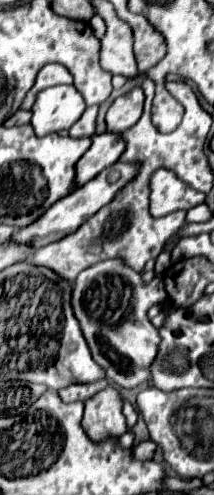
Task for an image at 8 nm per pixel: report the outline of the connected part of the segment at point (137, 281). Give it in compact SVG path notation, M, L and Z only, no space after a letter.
M104 260L78 276L72 286L72 310L80 322L92 358L106 370L108 384L134 388L140 382L150 382L148 366L156 358L160 336L150 324L146 312L150 306L160 304L166 298L160 276L156 276L150 284L144 284L140 272L120 260Z

